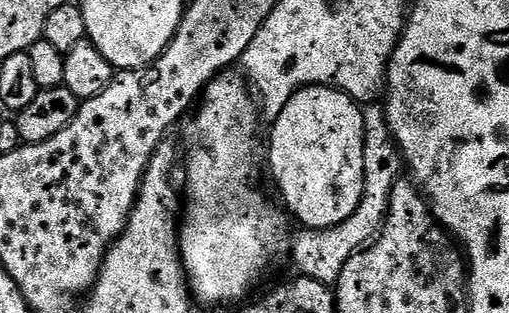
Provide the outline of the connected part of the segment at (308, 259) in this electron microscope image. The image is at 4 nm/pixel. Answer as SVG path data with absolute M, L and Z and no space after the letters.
M380 102L364 106L362 161L363 195L353 215L340 226L331 227L329 230L302 232L303 235L299 236L293 245L293 259L300 270L298 272L304 278L316 280L330 287L334 286L338 282L345 261L356 251L370 244L383 225L392 187L398 180L397 173L402 172L403 162L388 129L386 108Z

